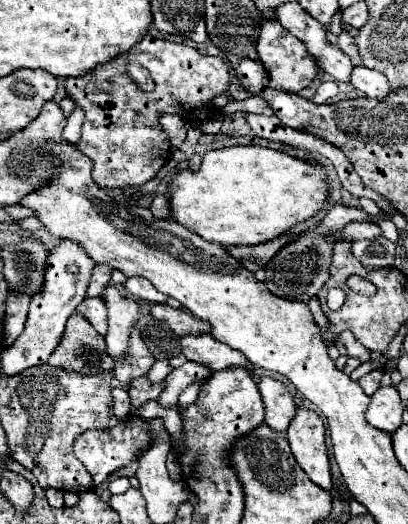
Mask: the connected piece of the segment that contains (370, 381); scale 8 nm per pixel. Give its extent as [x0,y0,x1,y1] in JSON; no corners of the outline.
[359,368,383,396]

